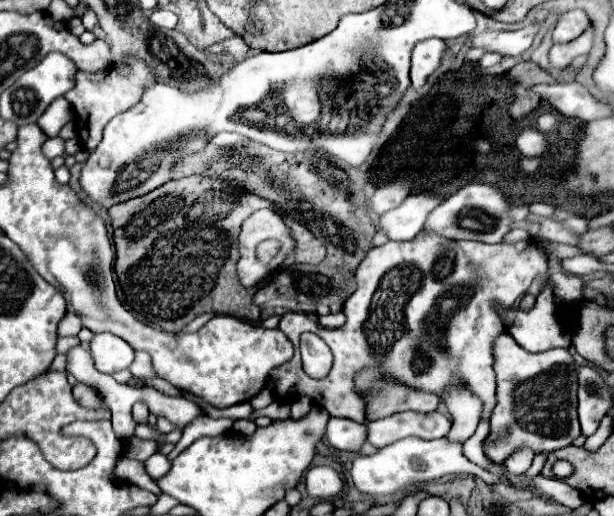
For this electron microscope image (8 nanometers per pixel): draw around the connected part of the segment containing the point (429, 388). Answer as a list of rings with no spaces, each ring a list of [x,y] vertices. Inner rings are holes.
[[[420,232],[414,240],[410,242],[386,242],[382,246],[372,248],[366,258],[362,260],[362,264],[356,270],[356,292],[350,296],[350,300],[346,300],[344,304],[344,314],[346,314],[346,324],[342,328],[336,330],[326,330],[318,324],[318,316],[316,314],[300,314],[300,312],[286,312],[280,316],[278,322],[278,330],[282,330],[288,340],[294,344],[294,356],[292,360],[280,364],[278,368],[272,370],[272,378],[276,380],[276,388],[274,394],[278,400],[282,402],[290,402],[288,398],[294,396],[308,396],[314,400],[314,404],[320,404],[324,410],[328,410],[330,416],[338,416],[338,418],[350,418],[354,422],[364,424],[364,398],[360,396],[360,392],[356,392],[356,384],[354,384],[354,376],[356,372],[360,372],[360,368],[384,368],[384,372],[388,372],[388,376],[392,376],[392,380],[400,382],[400,384],[408,384],[410,388],[422,388],[424,392],[432,392],[438,398],[442,398],[442,392],[446,386],[450,384],[466,384],[468,390],[472,390],[476,396],[480,396],[482,400],[482,414],[480,420],[486,420],[492,416],[492,408],[496,406],[496,380],[494,380],[494,370],[492,370],[492,342],[494,338],[504,330],[504,324],[500,320],[500,312],[498,308],[510,308],[514,306],[518,296],[524,296],[532,284],[532,280],[538,274],[546,274],[548,266],[546,266],[546,252],[544,248],[534,242],[534,240],[522,240],[518,244],[520,248],[520,256],[522,256],[522,268],[518,268],[516,272],[512,272],[512,280],[510,284],[506,284],[506,292],[516,290],[518,294],[506,296],[502,290],[498,294],[498,290],[490,288],[490,296],[478,296],[478,288],[474,284],[478,284],[476,278],[476,268],[470,264],[470,260],[466,258],[460,242],[456,240],[444,240],[444,236],[436,236],[436,232]],[[456,292],[456,298],[460,300],[462,292],[464,292],[464,308],[462,304],[458,306],[460,310],[454,312],[446,324],[446,328],[440,328],[434,320],[434,308],[438,308],[438,298],[442,298],[444,294],[452,294]],[[426,330],[432,332],[442,332],[436,336],[426,334]],[[302,332],[316,332],[320,338],[324,338],[324,342],[330,346],[332,354],[334,354],[334,364],[332,370],[326,378],[322,380],[314,380],[310,378],[304,370],[302,370],[302,360],[300,360],[300,334]]]

